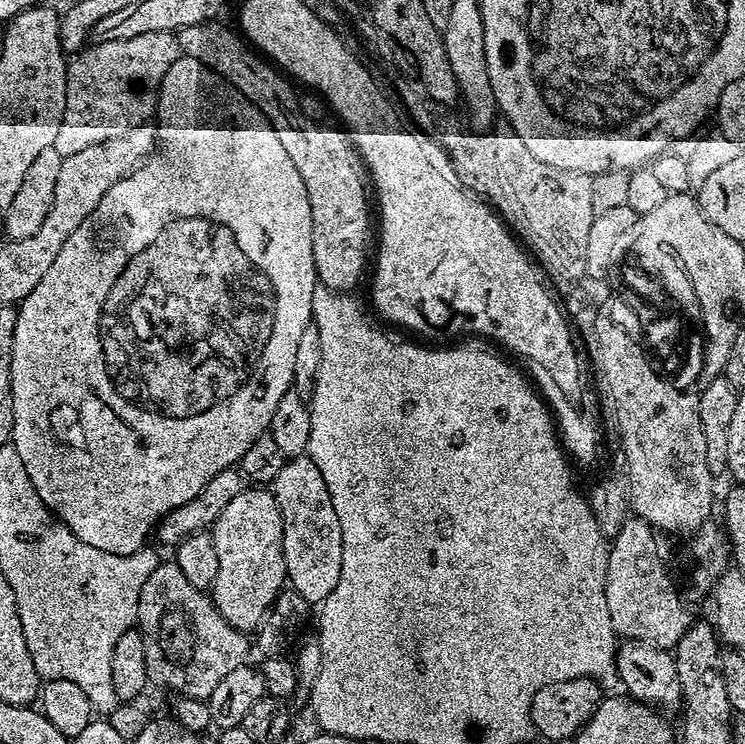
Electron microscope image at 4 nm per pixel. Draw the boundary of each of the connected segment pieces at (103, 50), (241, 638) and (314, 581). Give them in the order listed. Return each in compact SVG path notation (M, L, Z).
M170 32L102 40L91 46L85 47L68 65L66 110L62 126L58 126L58 138L54 138L52 143L52 147L63 157L78 154L78 150L86 150L86 146L98 146L118 138L132 128L151 121L162 78L182 55L178 38Z
M161 562L154 570L154 574L150 574L150 578L146 578L146 582L140 587L136 624L142 634L142 642L146 642L149 681L156 683L157 680L162 687L176 692L172 694L207 701L208 696L214 694L218 682L222 682L226 674L238 670L238 666L242 666L249 659L249 637L230 626L230 622L226 622L226 618L218 614L211 595L205 589L190 586L190 582L183 576L182 570L178 570L175 562Z
M307 454L285 460L282 470L278 470L278 478L274 478L270 485L273 498L278 502L278 510L282 514L284 537L284 561L288 571L287 583L291 591L297 592L308 606L319 606L334 586L338 586L338 574L342 574L342 526L338 523L338 514L334 511L334 502L330 502L330 490L326 490L326 481L322 479L322 470L314 466L314 462Z

